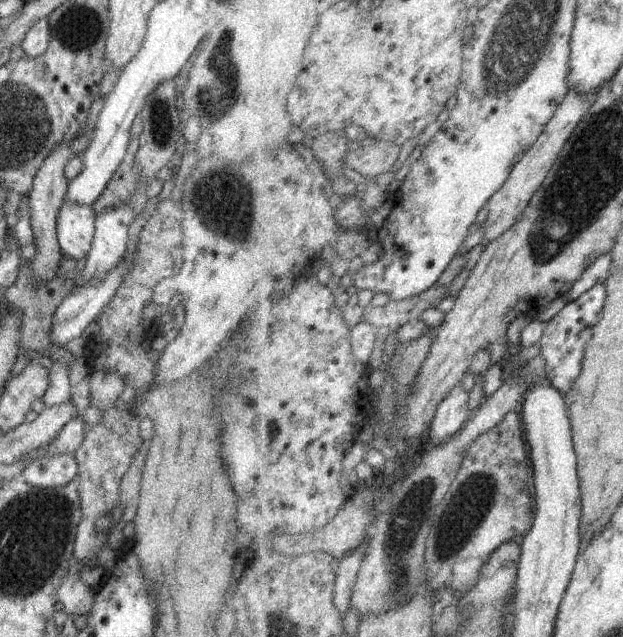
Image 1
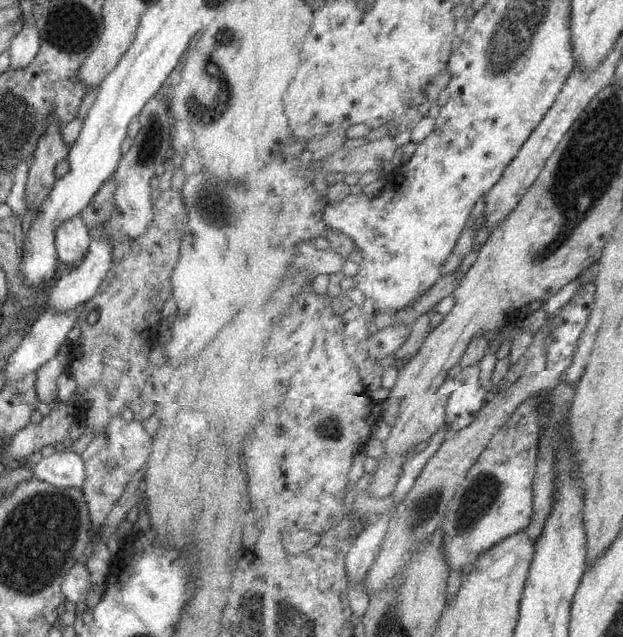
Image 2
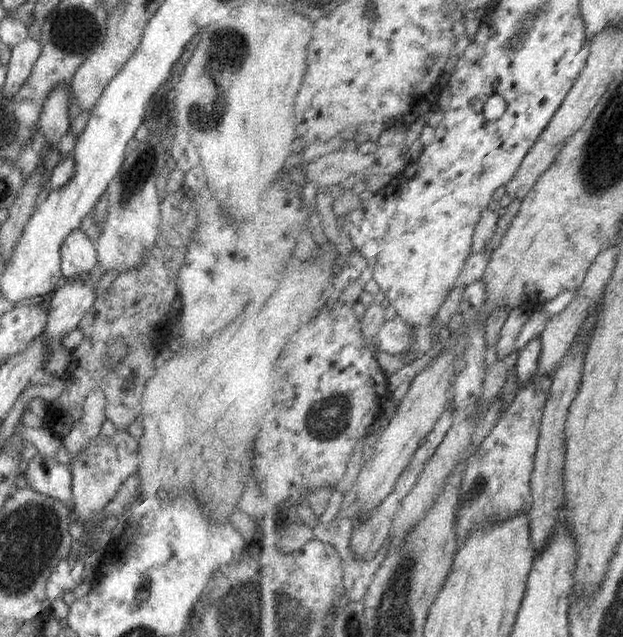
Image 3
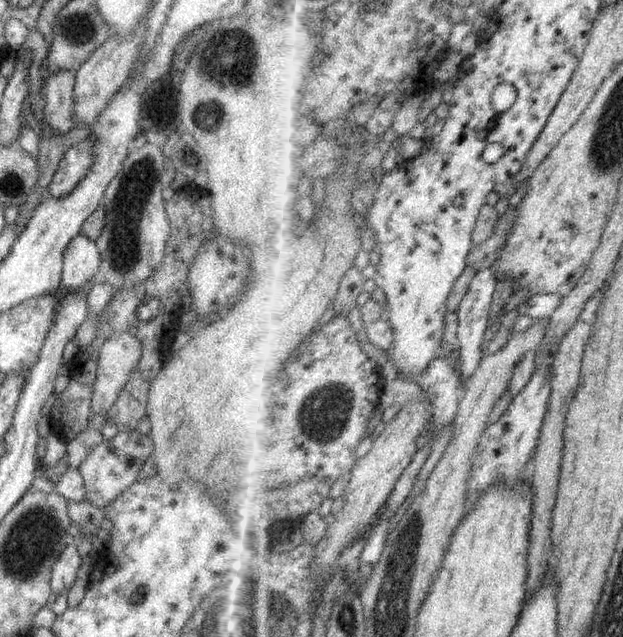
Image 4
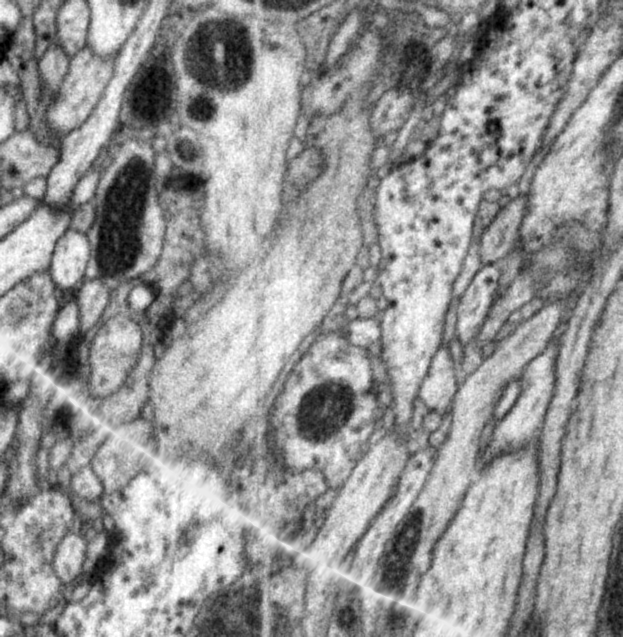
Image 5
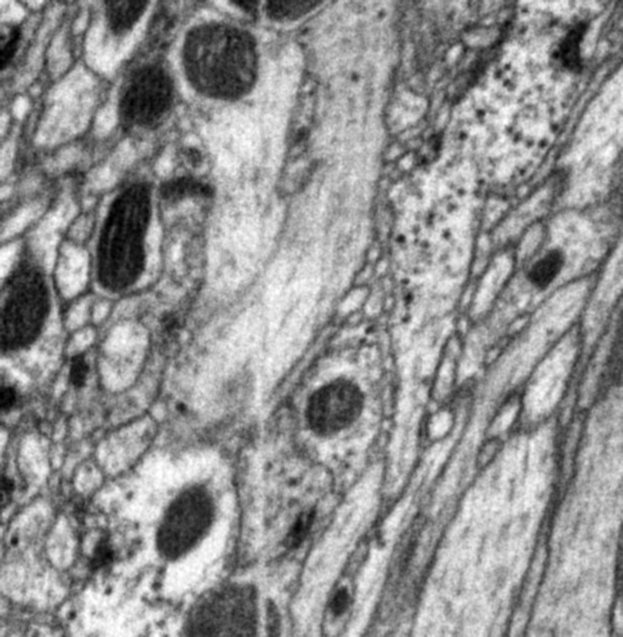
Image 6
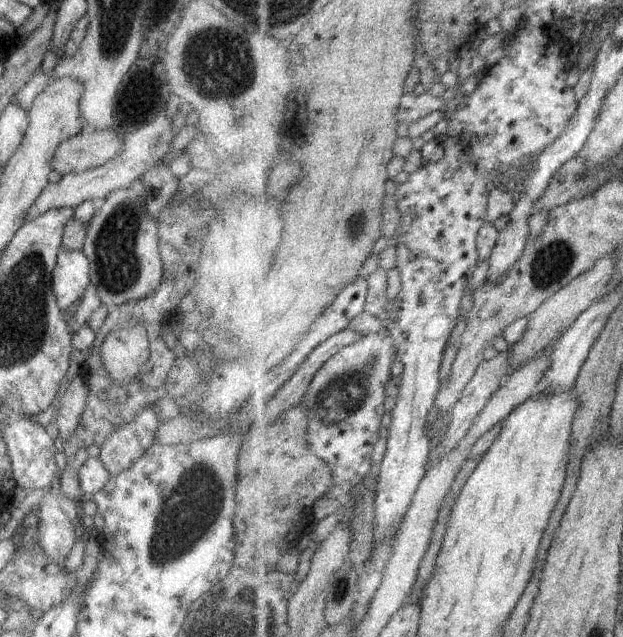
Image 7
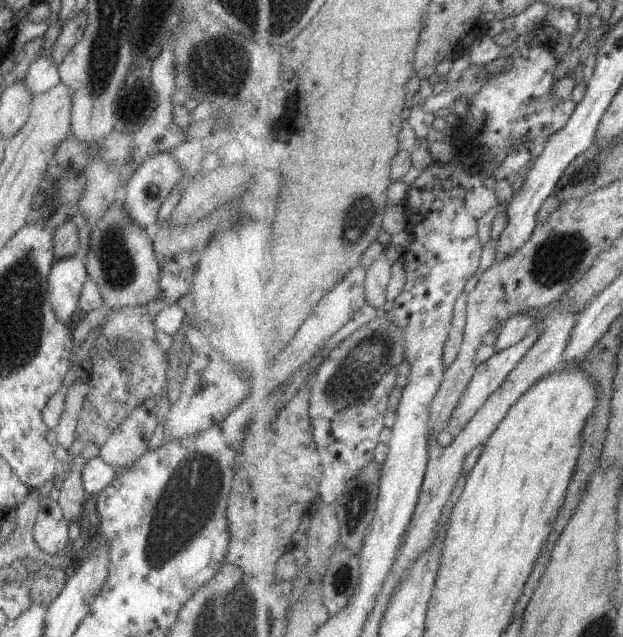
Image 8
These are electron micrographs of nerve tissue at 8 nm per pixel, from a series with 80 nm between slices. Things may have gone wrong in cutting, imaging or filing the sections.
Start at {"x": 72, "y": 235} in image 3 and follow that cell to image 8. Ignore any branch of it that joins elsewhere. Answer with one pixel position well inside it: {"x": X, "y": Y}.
{"x": 67, "y": 275}

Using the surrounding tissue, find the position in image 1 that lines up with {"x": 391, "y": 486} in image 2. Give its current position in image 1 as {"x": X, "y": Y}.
{"x": 383, "y": 487}

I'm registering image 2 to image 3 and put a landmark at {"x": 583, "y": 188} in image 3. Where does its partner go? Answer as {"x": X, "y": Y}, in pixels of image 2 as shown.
{"x": 569, "y": 195}

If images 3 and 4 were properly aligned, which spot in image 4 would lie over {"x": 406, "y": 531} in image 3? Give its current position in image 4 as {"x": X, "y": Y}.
{"x": 401, "y": 530}

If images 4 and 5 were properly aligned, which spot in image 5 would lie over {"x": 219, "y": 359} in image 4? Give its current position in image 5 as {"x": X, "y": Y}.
{"x": 215, "y": 349}

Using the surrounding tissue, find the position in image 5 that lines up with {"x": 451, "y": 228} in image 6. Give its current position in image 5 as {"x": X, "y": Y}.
{"x": 446, "y": 225}

